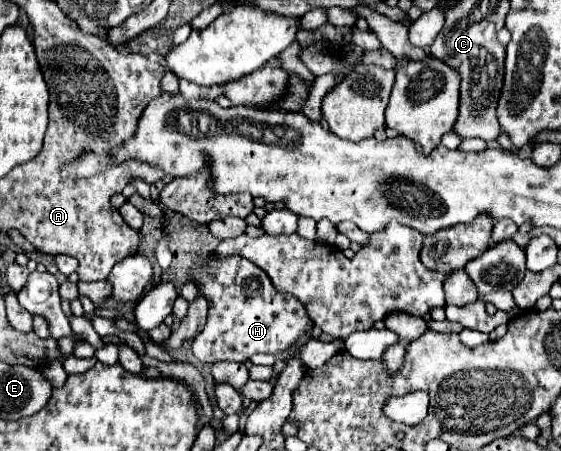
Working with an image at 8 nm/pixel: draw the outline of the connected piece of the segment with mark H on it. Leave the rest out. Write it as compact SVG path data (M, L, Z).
M205 259L193 265L193 277L201 281L201 291L211 303L205 329L193 339L193 355L199 361L247 361L253 353L275 355L287 351L309 327L301 301L289 297L289 293L277 293L265 271L247 259Z

